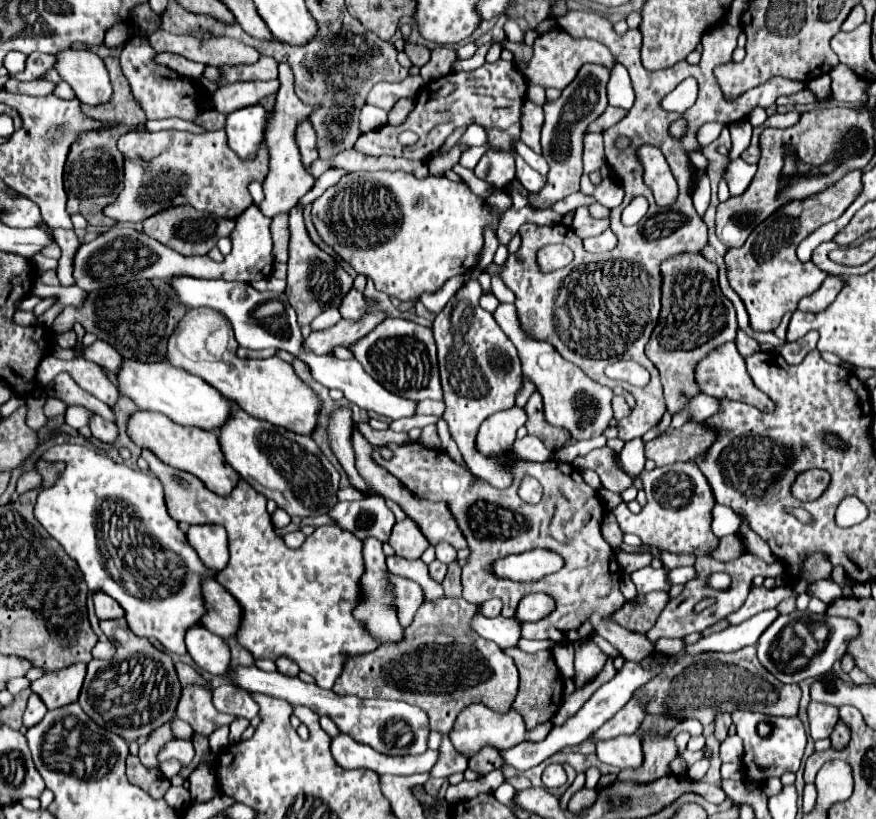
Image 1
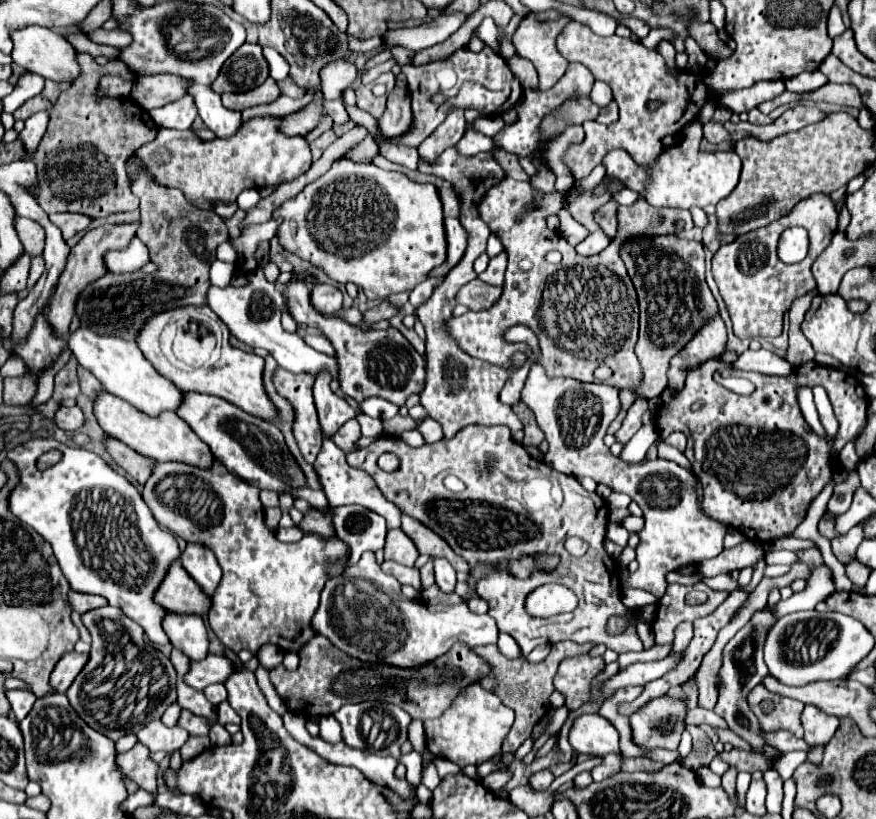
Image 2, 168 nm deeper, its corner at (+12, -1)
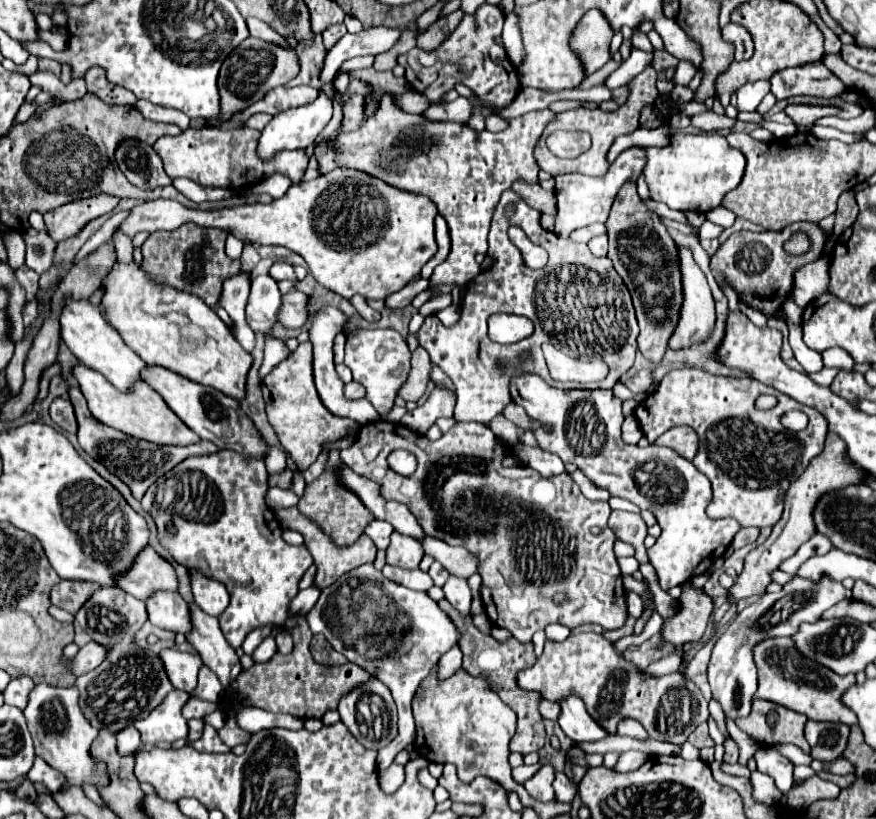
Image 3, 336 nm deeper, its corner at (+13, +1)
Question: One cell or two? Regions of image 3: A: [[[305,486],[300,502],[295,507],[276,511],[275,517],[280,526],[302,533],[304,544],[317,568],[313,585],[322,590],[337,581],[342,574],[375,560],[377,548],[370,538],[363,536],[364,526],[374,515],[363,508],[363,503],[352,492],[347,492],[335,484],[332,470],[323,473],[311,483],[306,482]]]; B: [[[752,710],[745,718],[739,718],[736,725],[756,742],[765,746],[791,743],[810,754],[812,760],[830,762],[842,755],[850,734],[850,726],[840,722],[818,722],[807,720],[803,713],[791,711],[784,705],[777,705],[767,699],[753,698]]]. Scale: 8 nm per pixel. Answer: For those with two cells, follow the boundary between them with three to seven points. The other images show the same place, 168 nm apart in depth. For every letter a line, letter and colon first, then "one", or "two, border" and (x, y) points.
A: two, border (295, 506), (338, 546), (352, 544), (362, 536)
B: two, border (807, 720), (803, 731), (810, 747), (810, 753)

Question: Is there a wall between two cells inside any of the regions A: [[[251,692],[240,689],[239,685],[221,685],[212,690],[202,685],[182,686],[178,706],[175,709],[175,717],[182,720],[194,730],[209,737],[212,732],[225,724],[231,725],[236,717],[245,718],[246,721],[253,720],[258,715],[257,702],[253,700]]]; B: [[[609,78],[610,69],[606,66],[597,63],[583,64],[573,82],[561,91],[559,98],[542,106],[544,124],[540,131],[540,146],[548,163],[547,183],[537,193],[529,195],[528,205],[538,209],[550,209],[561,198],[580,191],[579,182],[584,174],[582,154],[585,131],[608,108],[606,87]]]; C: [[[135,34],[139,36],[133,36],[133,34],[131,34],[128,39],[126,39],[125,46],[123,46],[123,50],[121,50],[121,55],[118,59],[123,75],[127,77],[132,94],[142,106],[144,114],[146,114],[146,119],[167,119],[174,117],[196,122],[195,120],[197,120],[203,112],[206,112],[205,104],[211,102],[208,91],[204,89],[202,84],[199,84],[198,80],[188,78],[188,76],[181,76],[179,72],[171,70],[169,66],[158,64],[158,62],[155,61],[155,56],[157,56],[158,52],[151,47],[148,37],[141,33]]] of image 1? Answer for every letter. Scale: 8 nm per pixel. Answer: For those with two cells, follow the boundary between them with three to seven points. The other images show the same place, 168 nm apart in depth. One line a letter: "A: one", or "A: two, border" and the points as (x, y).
A: two, border (211, 690), (211, 701), (214, 707), (220, 711), (231, 713), (235, 717)
B: one
C: one

